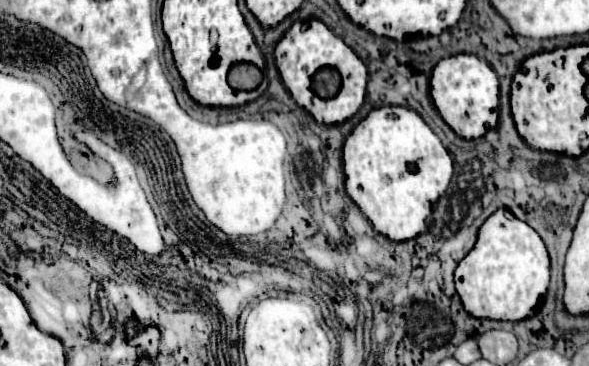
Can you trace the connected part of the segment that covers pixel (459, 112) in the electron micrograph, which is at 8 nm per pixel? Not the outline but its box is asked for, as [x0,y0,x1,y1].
[429,54,499,140]

